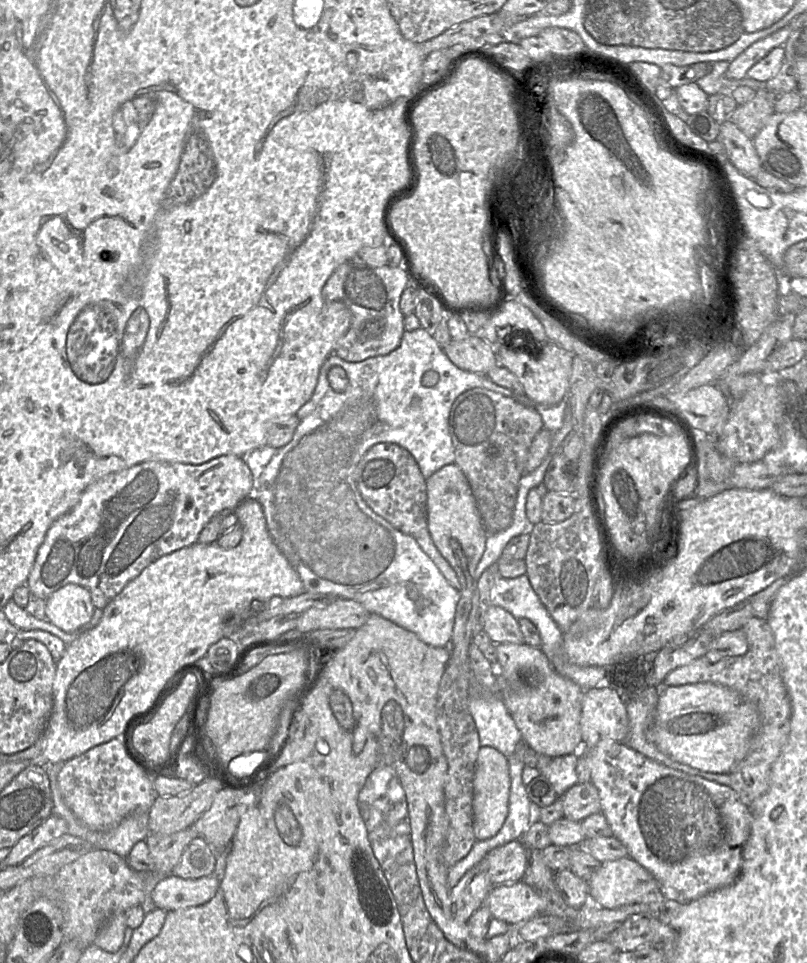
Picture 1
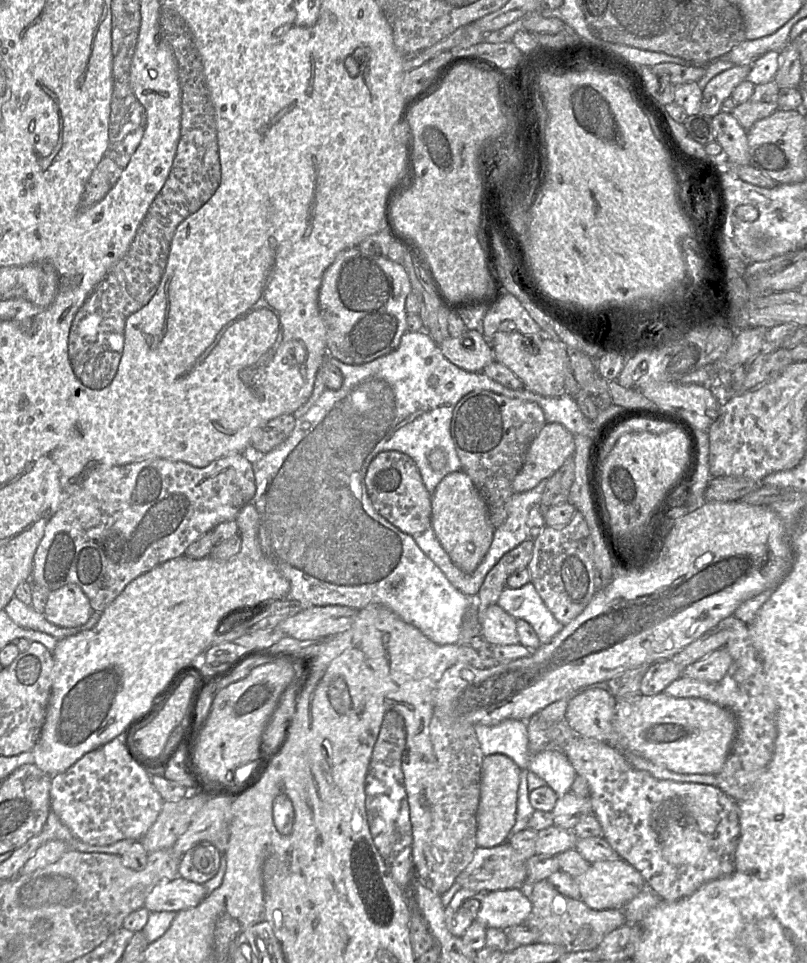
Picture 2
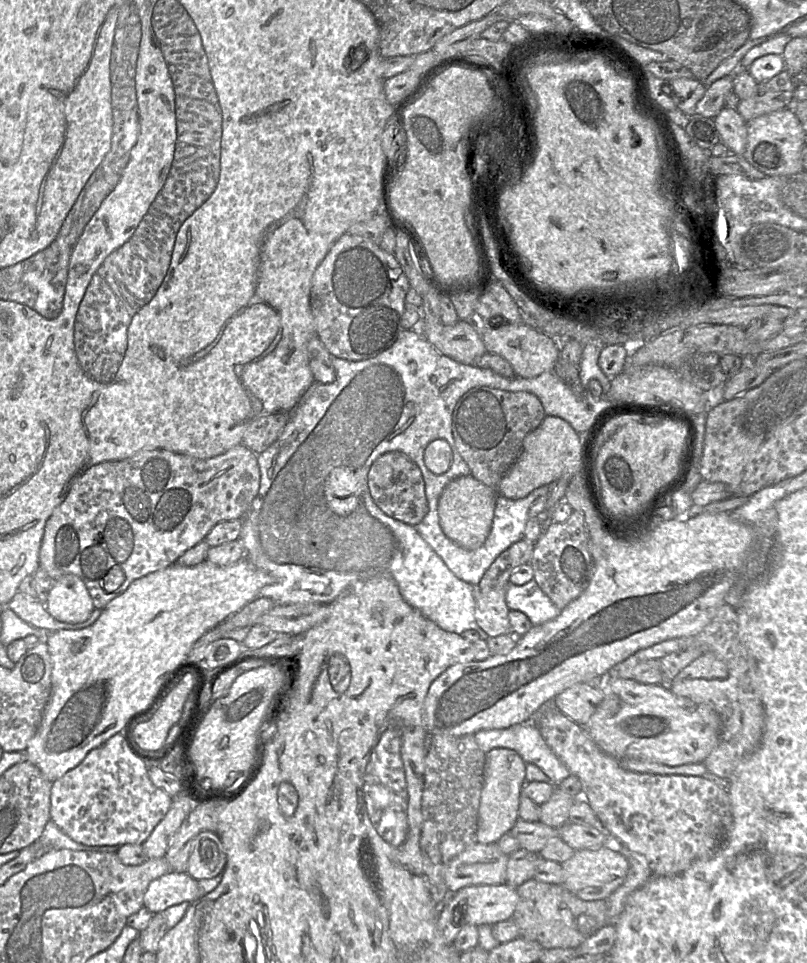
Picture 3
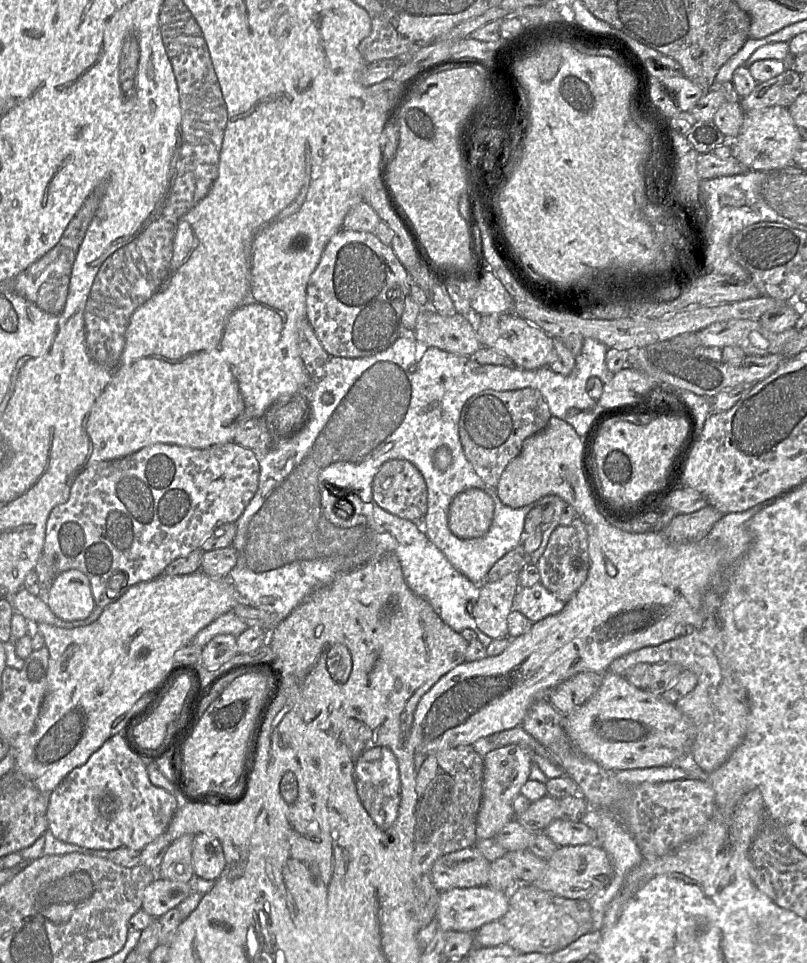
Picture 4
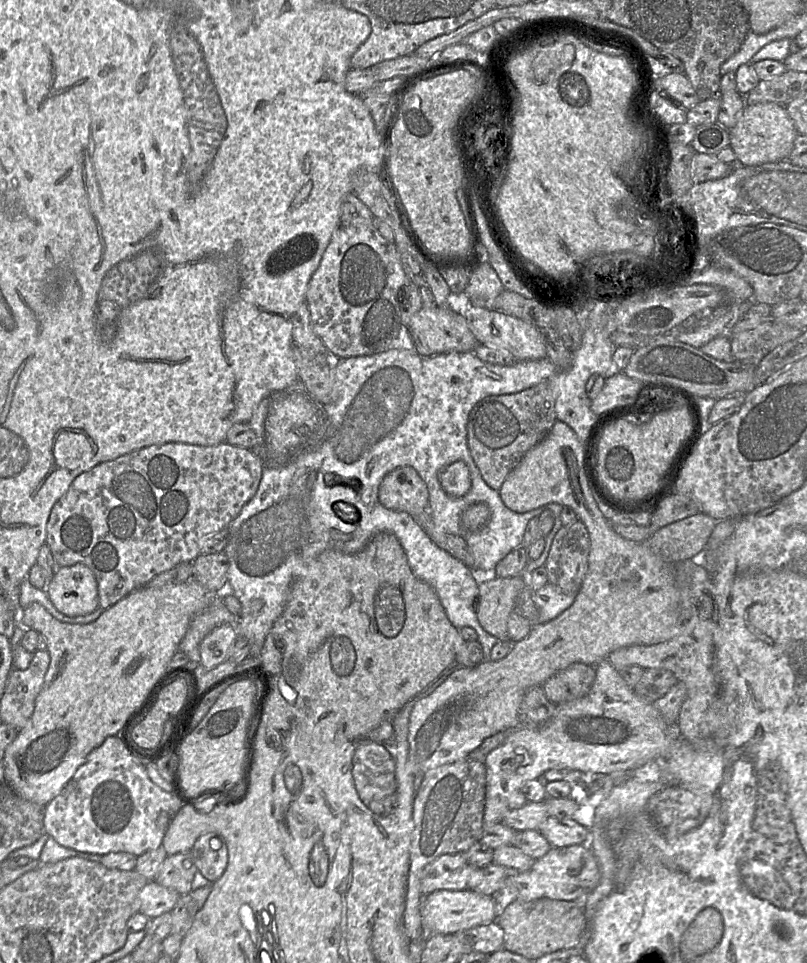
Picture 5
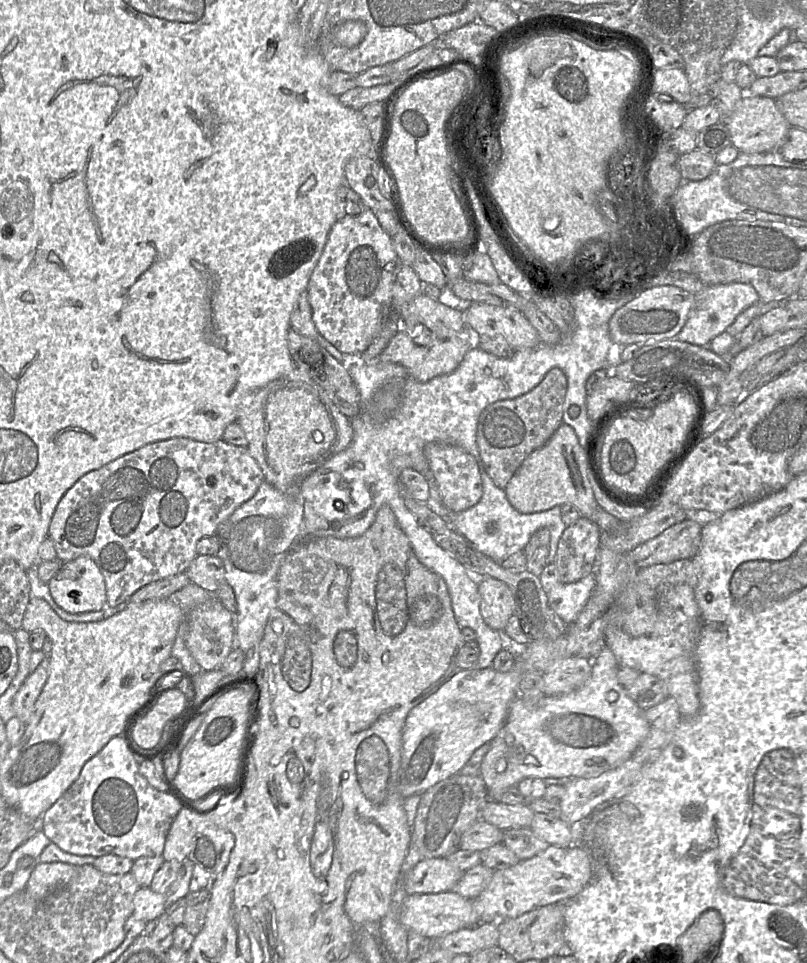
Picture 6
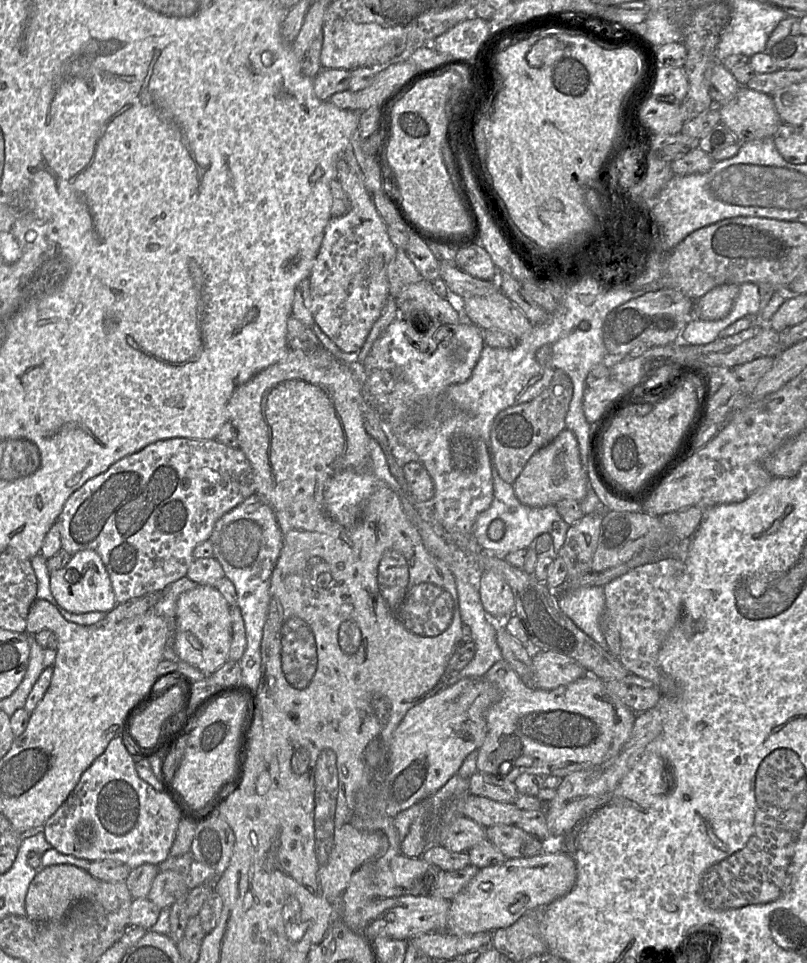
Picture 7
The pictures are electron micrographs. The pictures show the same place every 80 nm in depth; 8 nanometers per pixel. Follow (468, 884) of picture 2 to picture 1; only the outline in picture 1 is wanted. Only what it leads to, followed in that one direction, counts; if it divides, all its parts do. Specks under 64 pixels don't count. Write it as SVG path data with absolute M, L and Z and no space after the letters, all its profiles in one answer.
M514 840L493 848L484 858L488 862L488 874L494 886L513 884L524 877L529 850L521 840Z

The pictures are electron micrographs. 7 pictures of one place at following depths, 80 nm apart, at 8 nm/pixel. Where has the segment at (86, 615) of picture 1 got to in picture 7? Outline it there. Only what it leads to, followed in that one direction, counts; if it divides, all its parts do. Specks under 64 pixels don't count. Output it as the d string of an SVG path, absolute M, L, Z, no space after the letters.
M84 549L71 556L61 569L49 573L50 590L64 610L82 614L87 612L108 613L117 605L108 571L99 556L92 549Z

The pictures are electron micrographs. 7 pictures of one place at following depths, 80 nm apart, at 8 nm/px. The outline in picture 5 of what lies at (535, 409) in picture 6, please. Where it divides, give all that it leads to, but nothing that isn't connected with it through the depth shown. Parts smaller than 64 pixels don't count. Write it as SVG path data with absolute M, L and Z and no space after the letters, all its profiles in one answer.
M548 382L518 393L487 396L476 403L468 416L467 442L485 483L499 491L525 453L548 435L556 421L555 399Z

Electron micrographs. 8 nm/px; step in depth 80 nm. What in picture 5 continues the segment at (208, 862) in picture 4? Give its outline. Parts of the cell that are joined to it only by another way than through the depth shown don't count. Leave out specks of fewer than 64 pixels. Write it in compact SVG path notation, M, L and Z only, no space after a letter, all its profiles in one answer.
M215 833L201 835L194 843L191 854L197 870L211 883L224 873L228 863L228 849L224 838Z

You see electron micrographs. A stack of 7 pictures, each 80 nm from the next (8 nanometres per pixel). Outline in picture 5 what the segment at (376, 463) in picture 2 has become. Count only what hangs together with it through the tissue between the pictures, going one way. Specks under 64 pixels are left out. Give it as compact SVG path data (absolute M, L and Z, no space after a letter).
M403 466L383 478L378 500L388 509L415 516L428 510L429 492L417 471L413 467Z

